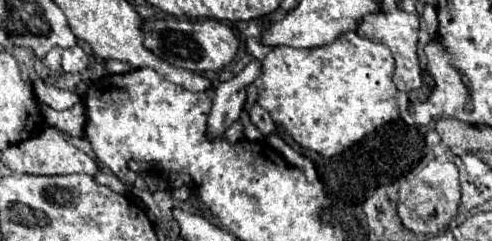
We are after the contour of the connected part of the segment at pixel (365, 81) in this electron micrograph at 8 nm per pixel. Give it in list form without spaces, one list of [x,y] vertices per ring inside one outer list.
[[[346,32],[334,44],[320,48],[272,48],[260,62],[260,74],[254,80],[258,90],[258,104],[268,110],[272,120],[280,124],[302,149],[322,156],[336,156],[376,126],[396,120],[400,108],[396,102],[396,86],[392,82],[394,58],[386,44],[362,38],[356,32]]]

